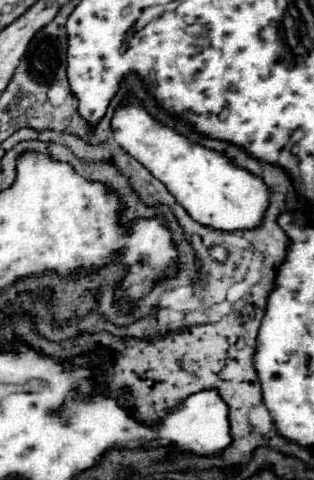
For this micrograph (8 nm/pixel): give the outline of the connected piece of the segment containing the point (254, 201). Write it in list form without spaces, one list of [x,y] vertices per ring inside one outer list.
[[[129,97],[115,109],[111,129],[113,139],[167,187],[197,223],[219,231],[252,229],[261,225],[269,207],[267,185],[261,177],[235,165],[227,155],[207,149],[157,121],[135,97]]]

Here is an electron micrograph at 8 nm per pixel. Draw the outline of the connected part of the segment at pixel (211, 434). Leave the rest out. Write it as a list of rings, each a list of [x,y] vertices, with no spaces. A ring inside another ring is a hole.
[[[195,393],[181,405],[181,409],[169,413],[165,421],[157,429],[157,437],[161,437],[161,445],[171,445],[175,451],[193,451],[195,455],[217,455],[227,445],[231,445],[229,437],[229,409],[217,393]]]

